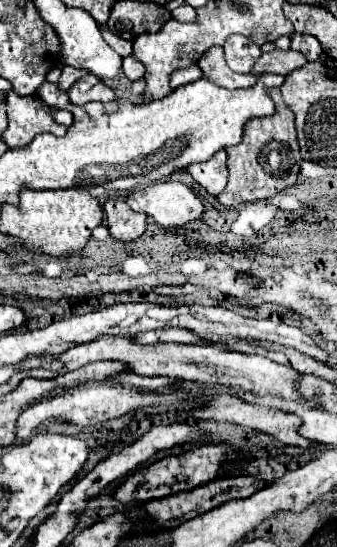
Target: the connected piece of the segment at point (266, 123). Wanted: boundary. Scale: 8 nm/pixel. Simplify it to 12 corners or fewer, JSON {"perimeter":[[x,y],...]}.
{"perimeter":[[295,114],[245,124],[227,148],[229,182],[217,200],[235,208],[295,184]]}

